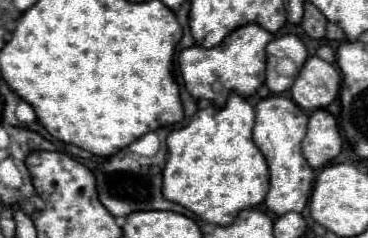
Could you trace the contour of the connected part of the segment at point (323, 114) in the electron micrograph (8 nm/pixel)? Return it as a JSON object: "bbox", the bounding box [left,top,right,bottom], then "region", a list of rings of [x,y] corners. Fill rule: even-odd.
{"bbox":[301,110,341,168],"region":[[[315,110],[309,116],[307,134],[301,142],[303,156],[311,168],[323,168],[341,152],[341,136],[335,118],[327,110]]]}

